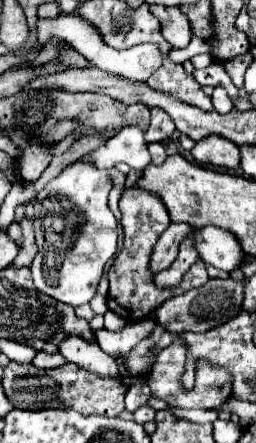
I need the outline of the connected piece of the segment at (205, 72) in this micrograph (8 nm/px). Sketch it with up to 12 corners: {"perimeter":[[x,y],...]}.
{"perimeter":[[220,63],[206,69],[196,69],[194,79],[200,85],[222,85],[232,97],[238,99],[238,89],[224,73]]}

